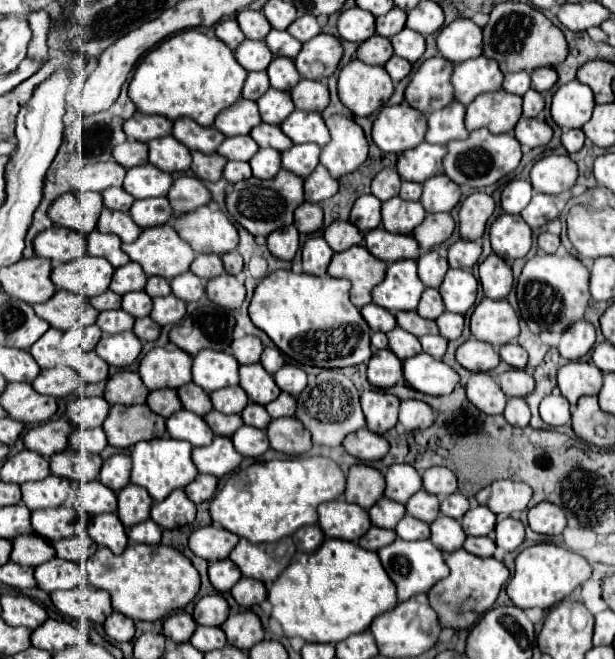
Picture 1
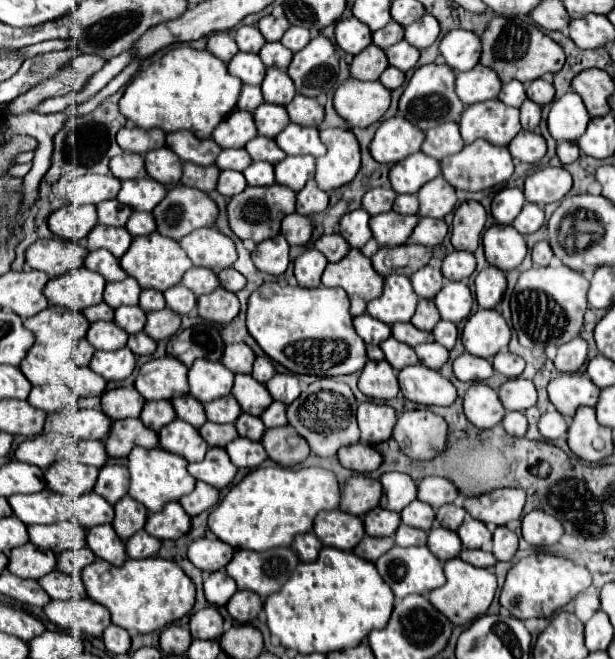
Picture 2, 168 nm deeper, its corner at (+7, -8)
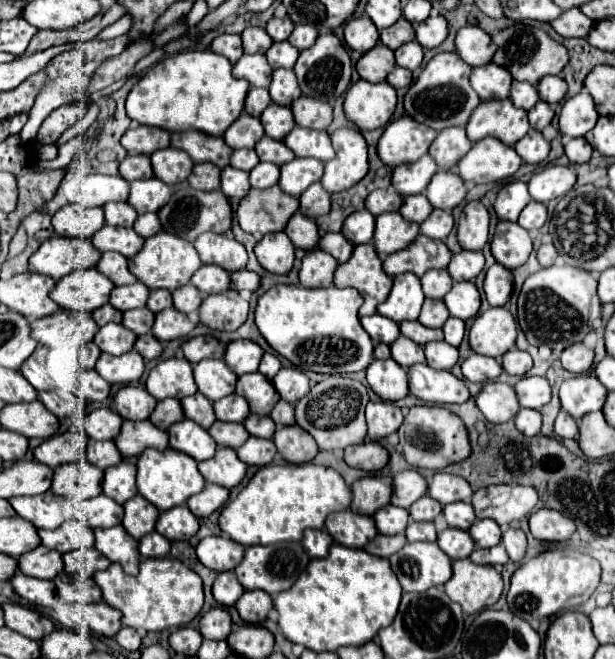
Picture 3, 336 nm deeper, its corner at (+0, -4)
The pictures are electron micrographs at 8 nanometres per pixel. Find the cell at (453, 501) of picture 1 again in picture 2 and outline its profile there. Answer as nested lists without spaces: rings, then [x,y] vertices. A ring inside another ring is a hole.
[[[445,504],[437,510],[437,522],[449,530],[457,530],[461,526],[463,518],[465,518],[465,510],[455,504]]]

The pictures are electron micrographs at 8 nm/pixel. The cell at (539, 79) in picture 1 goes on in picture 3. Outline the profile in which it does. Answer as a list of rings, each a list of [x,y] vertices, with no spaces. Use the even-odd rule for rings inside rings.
[[[546,76],[538,82],[538,94],[548,104],[558,104],[566,96],[566,82],[560,76]]]

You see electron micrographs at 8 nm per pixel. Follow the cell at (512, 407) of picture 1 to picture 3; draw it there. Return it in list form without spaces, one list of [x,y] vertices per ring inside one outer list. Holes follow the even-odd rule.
[[[520,408],[520,412],[516,414],[514,422],[516,422],[516,428],[520,432],[524,432],[526,436],[536,436],[540,432],[540,426],[542,426],[542,416],[540,416],[538,410]]]

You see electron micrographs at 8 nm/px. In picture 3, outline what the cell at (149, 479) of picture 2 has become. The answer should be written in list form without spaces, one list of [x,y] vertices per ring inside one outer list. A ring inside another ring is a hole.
[[[148,448],[140,454],[138,458],[138,492],[150,500],[160,512],[176,506],[176,504],[186,504],[186,500],[198,492],[202,492],[206,480],[198,472],[196,460],[184,452],[166,448],[166,450],[154,450]]]

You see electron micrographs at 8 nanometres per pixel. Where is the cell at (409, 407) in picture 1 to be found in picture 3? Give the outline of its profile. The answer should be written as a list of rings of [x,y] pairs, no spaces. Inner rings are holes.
[[[412,406],[406,414],[402,426],[398,428],[400,448],[406,462],[414,468],[442,470],[448,464],[462,462],[470,456],[470,440],[464,422],[450,410],[442,406]]]

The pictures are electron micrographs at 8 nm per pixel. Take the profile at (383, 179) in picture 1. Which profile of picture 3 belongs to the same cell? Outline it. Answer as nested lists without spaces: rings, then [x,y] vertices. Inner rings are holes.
[[[374,190],[366,198],[366,210],[372,216],[380,216],[384,212],[396,212],[402,206],[402,196],[394,190]]]

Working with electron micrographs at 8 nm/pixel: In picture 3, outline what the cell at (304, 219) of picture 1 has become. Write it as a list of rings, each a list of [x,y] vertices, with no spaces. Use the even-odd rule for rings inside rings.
[[[296,212],[290,218],[290,222],[288,222],[288,226],[286,226],[284,232],[292,240],[292,244],[296,248],[302,248],[302,250],[314,250],[316,244],[318,244],[318,240],[320,240],[316,222],[310,220],[310,218],[306,218],[306,216],[302,216],[300,212]]]

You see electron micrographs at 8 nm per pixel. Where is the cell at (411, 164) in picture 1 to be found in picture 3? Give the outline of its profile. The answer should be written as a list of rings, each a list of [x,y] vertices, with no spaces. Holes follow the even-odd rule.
[[[426,154],[412,164],[402,164],[392,172],[392,188],[400,192],[400,196],[422,194],[430,184],[430,178],[436,174],[436,162]]]

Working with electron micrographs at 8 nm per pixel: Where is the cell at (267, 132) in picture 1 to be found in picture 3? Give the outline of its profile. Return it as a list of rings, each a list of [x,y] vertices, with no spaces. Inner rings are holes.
[[[264,136],[256,144],[254,150],[256,150],[256,154],[260,156],[262,162],[272,162],[272,164],[278,164],[278,166],[282,166],[282,164],[286,164],[286,162],[290,162],[294,158],[292,150],[288,150],[286,144],[278,142],[278,140],[272,140],[268,136]]]

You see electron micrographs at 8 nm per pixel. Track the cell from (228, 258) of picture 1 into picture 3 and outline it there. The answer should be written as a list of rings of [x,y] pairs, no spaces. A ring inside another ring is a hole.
[[[238,270],[230,274],[230,288],[240,292],[240,290],[250,290],[256,292],[260,286],[260,276],[250,270]]]

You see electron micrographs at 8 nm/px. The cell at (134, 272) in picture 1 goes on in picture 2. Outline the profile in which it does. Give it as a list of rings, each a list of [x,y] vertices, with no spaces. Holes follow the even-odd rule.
[[[127,276],[121,282],[107,282],[103,300],[111,308],[119,308],[123,304],[137,304],[139,302],[139,294],[141,294],[141,286],[137,284],[137,280]]]

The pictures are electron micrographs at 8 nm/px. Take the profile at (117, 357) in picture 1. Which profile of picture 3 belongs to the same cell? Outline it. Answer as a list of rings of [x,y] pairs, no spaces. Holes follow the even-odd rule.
[[[136,350],[122,356],[102,354],[96,362],[96,372],[110,384],[130,384],[144,374],[144,360]]]

